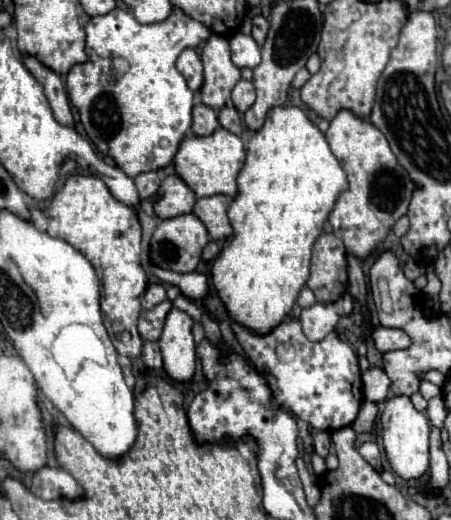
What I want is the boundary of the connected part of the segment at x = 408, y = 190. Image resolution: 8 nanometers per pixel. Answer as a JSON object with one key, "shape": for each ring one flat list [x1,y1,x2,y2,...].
{"shape":[[340,110,338,116,330,122,326,138,350,184,350,188,336,200,328,220,334,228,334,234,344,242,346,252,364,260,388,236,394,222,408,212,416,184,398,164,384,134,366,118,354,116,350,110]]}

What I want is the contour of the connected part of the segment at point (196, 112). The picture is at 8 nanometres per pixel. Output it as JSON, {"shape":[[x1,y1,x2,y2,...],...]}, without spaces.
{"shape":[[196,104,192,110,192,134,196,136,208,136,218,128,216,112,204,104]]}

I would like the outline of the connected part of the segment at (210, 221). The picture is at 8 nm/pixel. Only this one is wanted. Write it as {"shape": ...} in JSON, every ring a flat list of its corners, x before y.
{"shape":[[210,196,196,200,194,214,204,222,212,240,224,240,232,234,232,226,226,214,228,204,230,204,228,196]]}

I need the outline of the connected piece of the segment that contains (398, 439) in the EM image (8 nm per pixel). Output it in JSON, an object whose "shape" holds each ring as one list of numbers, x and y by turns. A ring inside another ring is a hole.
{"shape":[[408,396,390,398,382,412,382,438,386,448,386,458,392,470,404,480,416,480,428,470,428,434,430,420,424,412,418,412]]}

